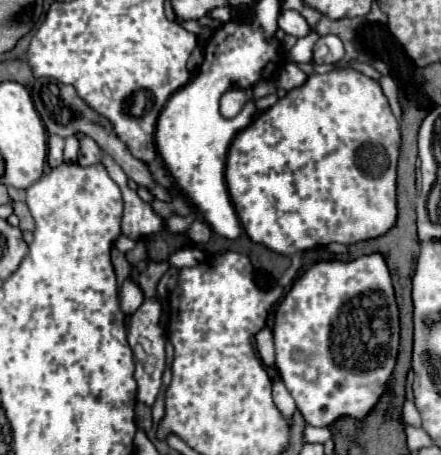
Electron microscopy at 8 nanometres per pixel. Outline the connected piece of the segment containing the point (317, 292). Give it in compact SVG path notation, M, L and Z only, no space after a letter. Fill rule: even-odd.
M372 253L348 263L322 261L312 265L294 281L292 289L278 305L272 333L276 345L276 367L308 425L328 427L340 417L352 417L358 421L364 419L386 389L386 383L396 365L400 341L398 307L394 301L390 271L384 257L380 253ZM294 349L312 353L312 359L294 361Z

